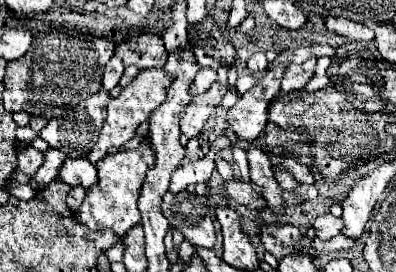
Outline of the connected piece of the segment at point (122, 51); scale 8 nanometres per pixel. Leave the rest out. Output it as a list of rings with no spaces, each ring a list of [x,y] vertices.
[[[139,34],[127,38],[115,46],[115,54],[125,66],[133,64],[137,68],[163,68],[167,62],[167,50],[159,34]]]

